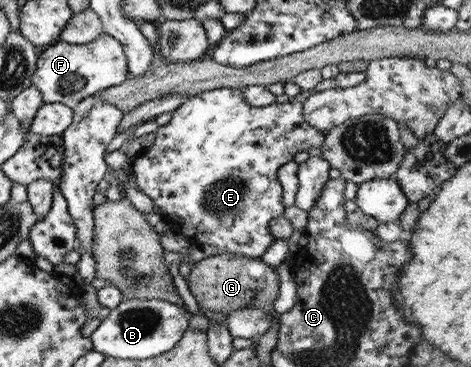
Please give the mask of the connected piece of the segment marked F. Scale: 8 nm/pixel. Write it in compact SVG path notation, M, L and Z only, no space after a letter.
M102 32L87 44L74 45L57 41L39 49L31 83L44 104L60 103L73 108L87 95L99 95L105 87L119 85L126 75L125 56L120 42L114 36Z

